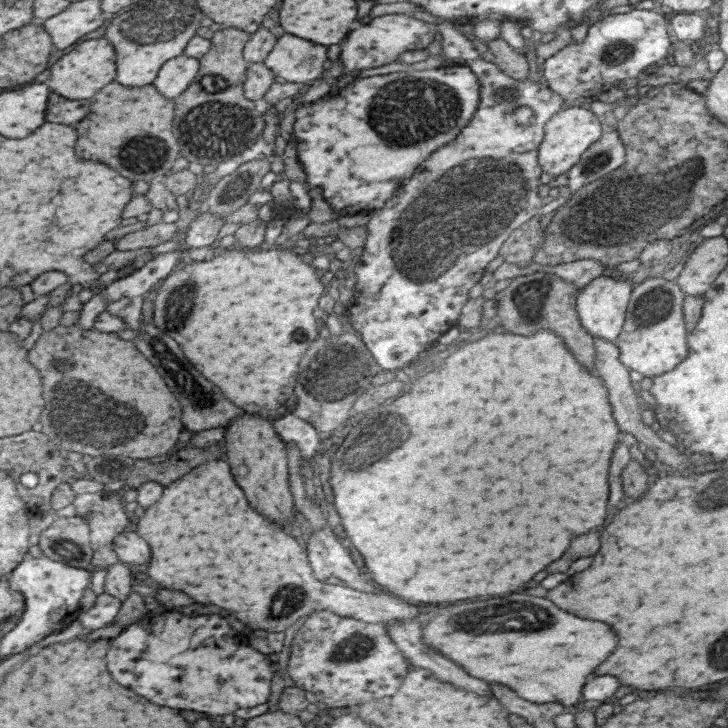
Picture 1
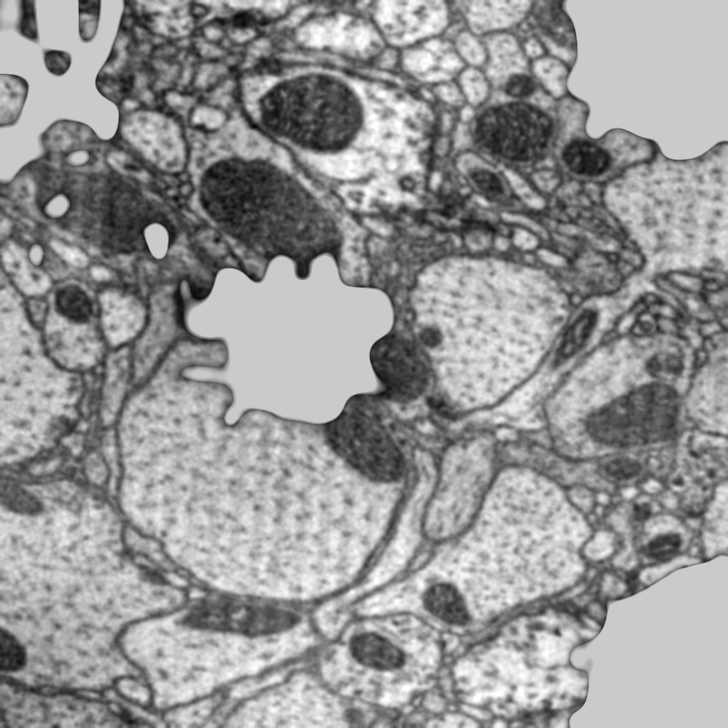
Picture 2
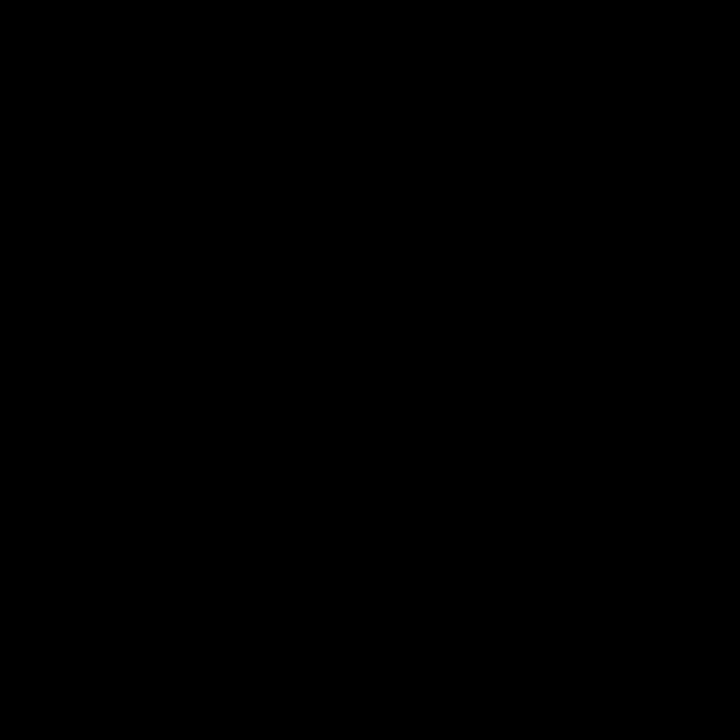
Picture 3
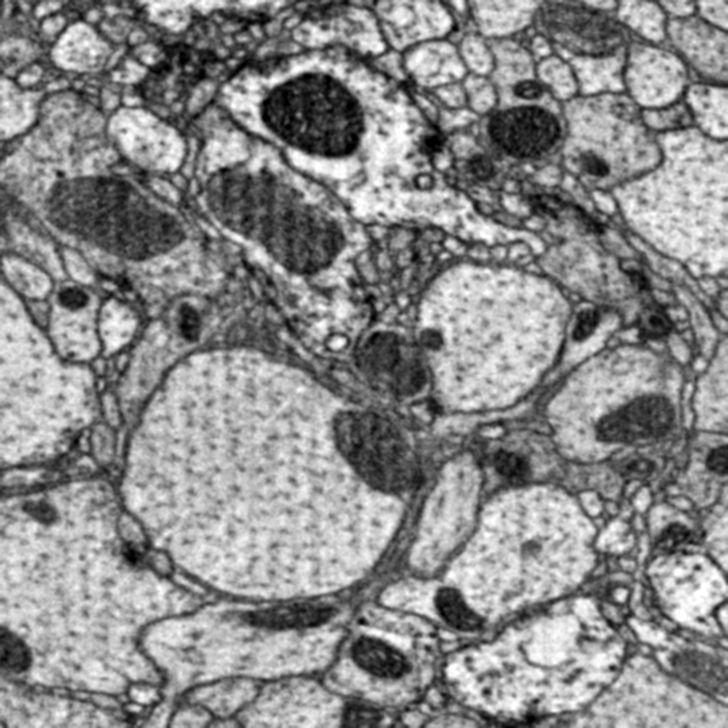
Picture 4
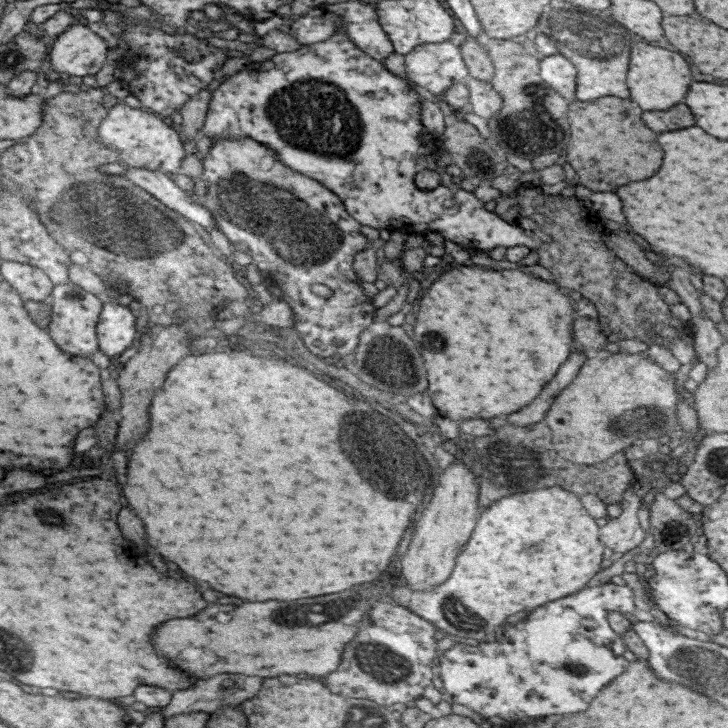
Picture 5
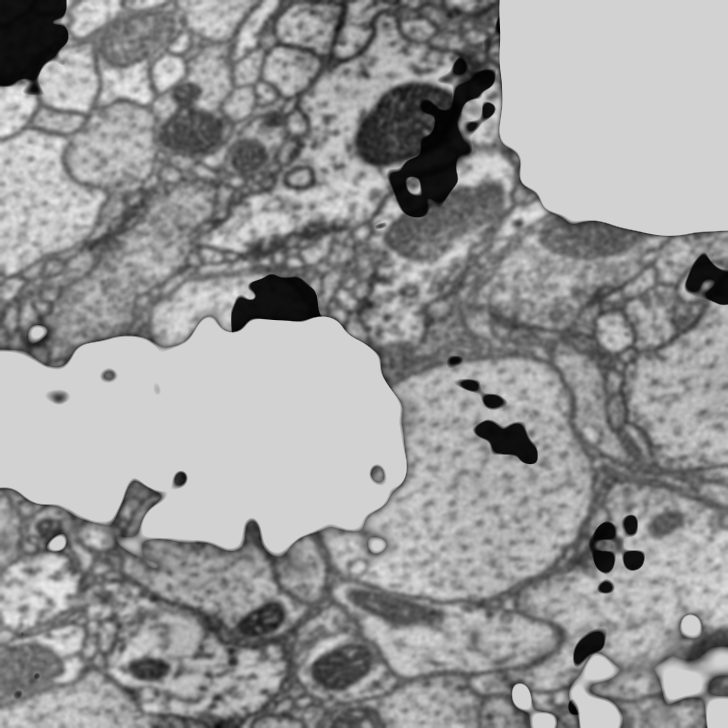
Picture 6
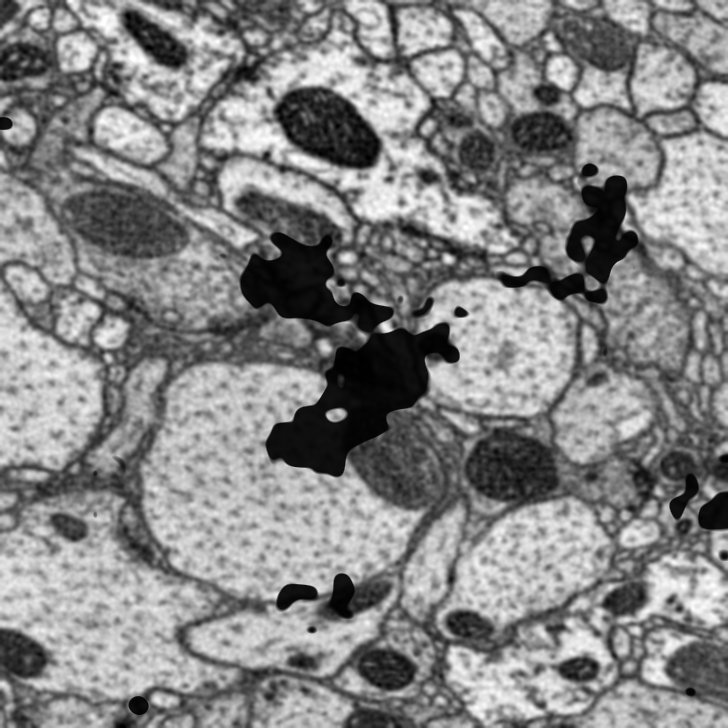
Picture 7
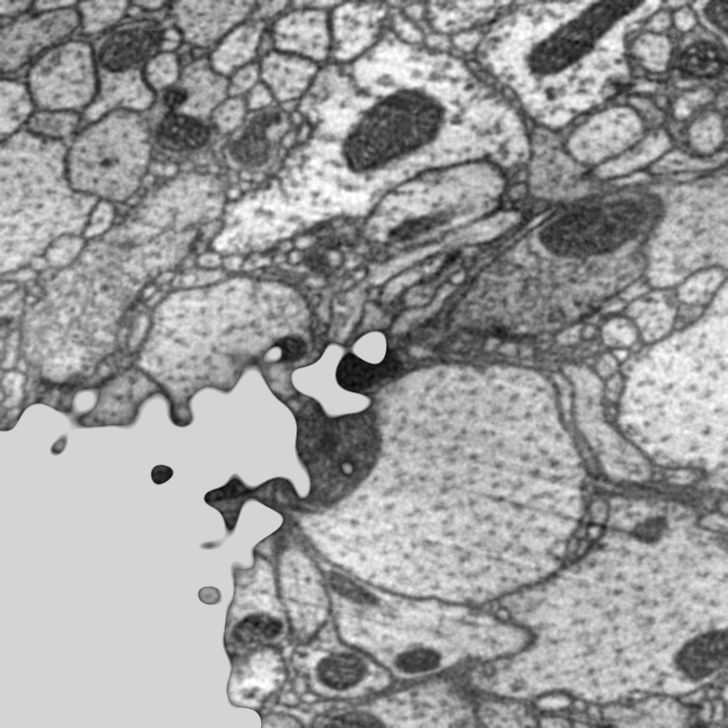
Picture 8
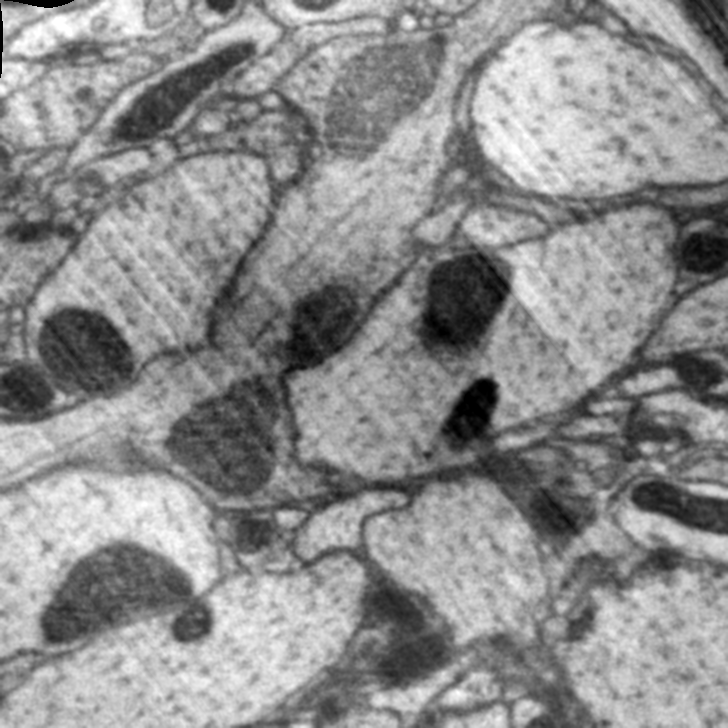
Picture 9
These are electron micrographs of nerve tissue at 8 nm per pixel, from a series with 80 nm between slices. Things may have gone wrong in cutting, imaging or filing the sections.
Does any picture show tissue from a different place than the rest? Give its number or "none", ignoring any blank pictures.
9

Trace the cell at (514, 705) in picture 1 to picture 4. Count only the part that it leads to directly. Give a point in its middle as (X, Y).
(190, 719)

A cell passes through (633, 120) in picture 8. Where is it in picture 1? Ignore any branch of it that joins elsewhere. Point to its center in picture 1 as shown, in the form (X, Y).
(569, 134)

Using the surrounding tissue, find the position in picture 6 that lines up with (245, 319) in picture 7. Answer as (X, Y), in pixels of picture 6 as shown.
(482, 319)

